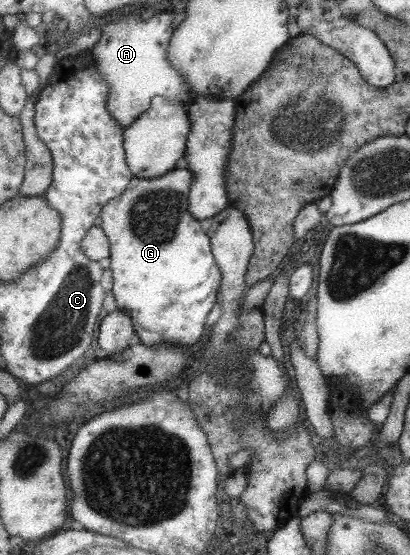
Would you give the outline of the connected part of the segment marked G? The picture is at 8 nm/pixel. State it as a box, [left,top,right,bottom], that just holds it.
[99,166,221,347]

